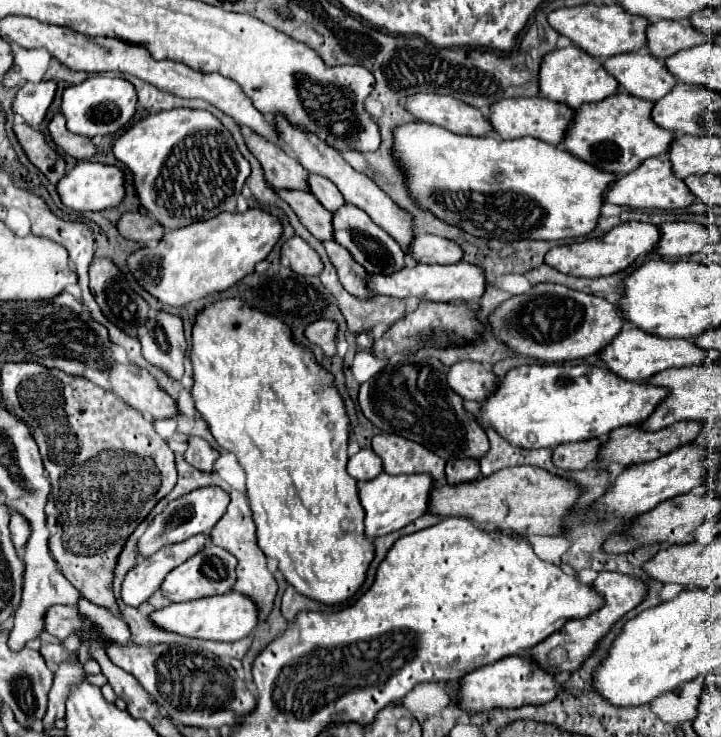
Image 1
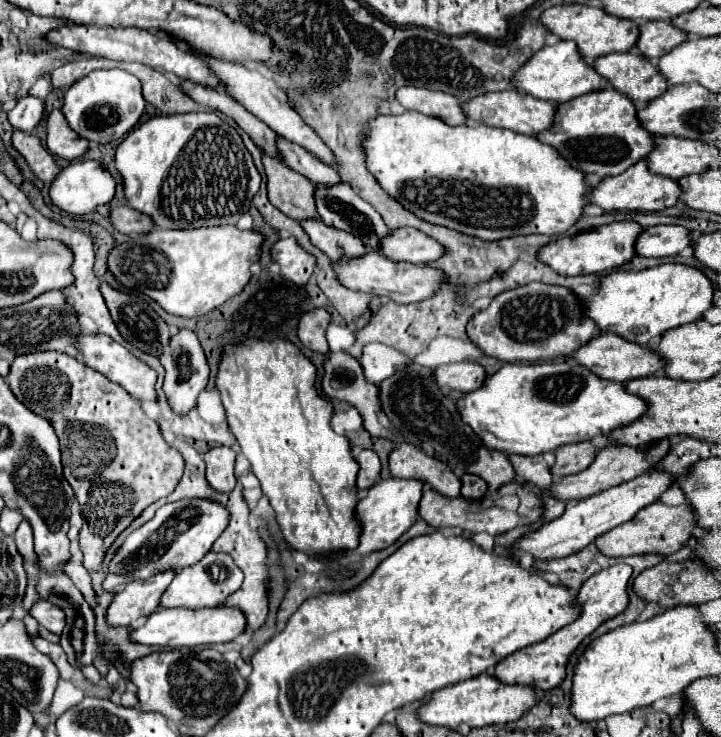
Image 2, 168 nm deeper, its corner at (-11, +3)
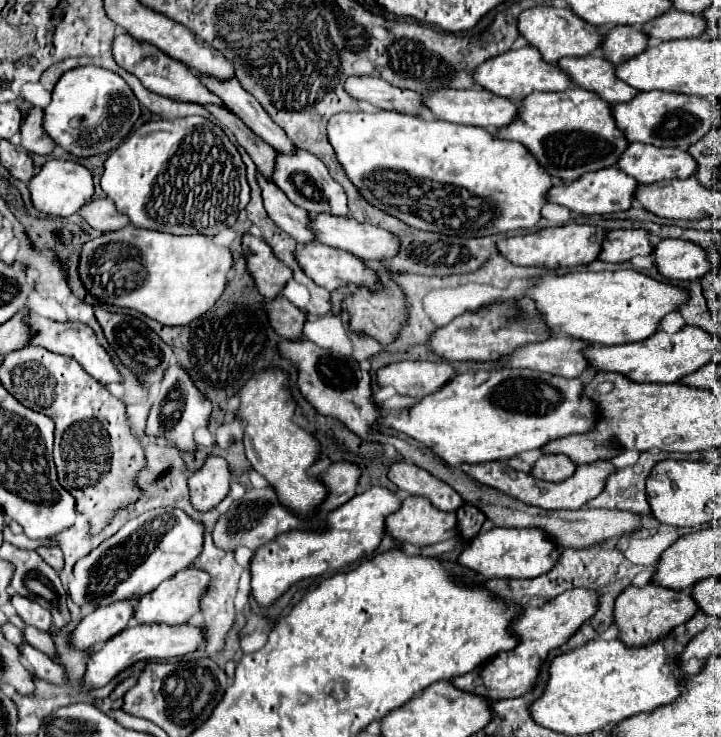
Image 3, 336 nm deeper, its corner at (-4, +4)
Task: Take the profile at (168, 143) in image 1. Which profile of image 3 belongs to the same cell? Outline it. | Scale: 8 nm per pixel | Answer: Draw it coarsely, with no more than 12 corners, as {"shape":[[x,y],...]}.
{"shape":[[201,116],[151,120],[105,160],[133,226],[215,236],[245,164]]}

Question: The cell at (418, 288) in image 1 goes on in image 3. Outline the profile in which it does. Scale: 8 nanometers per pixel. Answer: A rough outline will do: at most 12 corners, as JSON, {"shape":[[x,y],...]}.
{"shape":[[319,242],[295,250],[301,270],[329,292],[373,288],[375,274],[345,250]]}

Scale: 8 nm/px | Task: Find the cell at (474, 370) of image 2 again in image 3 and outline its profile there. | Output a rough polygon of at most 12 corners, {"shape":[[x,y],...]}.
{"shape":[[402,361],[377,370],[377,386],[401,396],[437,392],[455,370],[447,362]]}

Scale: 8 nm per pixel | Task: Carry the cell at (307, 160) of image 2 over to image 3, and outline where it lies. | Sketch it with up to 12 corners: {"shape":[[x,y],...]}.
{"shape":[[197,74],[223,106],[237,114],[277,152],[295,144],[265,114],[263,106],[233,78],[221,82]]}

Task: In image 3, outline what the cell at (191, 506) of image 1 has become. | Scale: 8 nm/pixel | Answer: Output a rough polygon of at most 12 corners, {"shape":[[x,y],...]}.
{"shape":[[171,506],[77,560],[83,614],[137,600],[189,568],[203,526]]}

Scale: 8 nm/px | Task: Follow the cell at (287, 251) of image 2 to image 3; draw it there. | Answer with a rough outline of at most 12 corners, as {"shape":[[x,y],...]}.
{"shape":[[243,234],[241,248],[259,294],[279,296],[293,272],[261,238]]}

